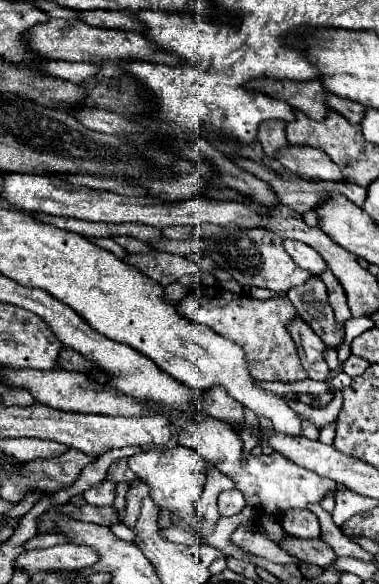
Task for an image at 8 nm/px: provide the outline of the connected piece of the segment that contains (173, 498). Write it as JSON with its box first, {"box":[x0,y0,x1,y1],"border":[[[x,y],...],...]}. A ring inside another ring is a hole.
{"box":[128,446,206,530],"border":[[[174,446],[166,450],[148,450],[148,452],[138,452],[128,458],[128,466],[132,472],[136,472],[138,478],[148,482],[150,486],[150,496],[160,508],[168,508],[176,512],[178,518],[182,518],[180,528],[182,530],[196,530],[196,502],[200,500],[200,494],[206,484],[206,462],[202,460],[196,450],[188,446]]]}

